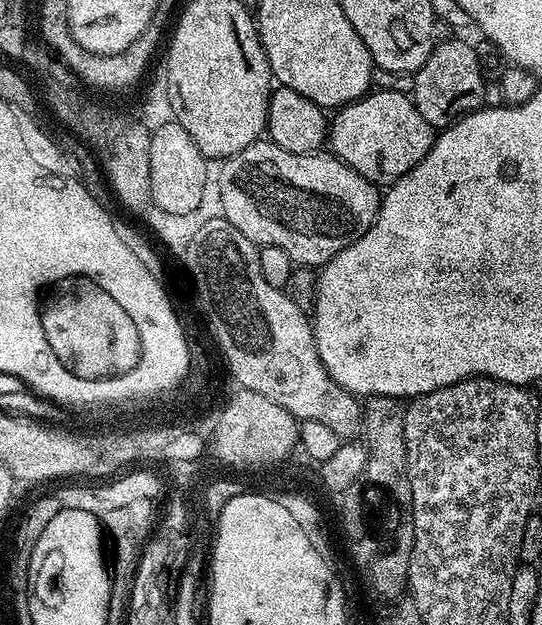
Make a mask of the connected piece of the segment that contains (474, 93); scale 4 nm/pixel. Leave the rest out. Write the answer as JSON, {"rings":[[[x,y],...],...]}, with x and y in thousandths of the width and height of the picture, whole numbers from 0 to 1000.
{"rings":[[[812,62],[797,77],[792,93],[764,117],[762,158],[777,189],[792,195],[797,206],[832,203],[841,192],[893,171],[891,141],[895,123],[884,104],[884,83],[869,78],[854,64]]]}

